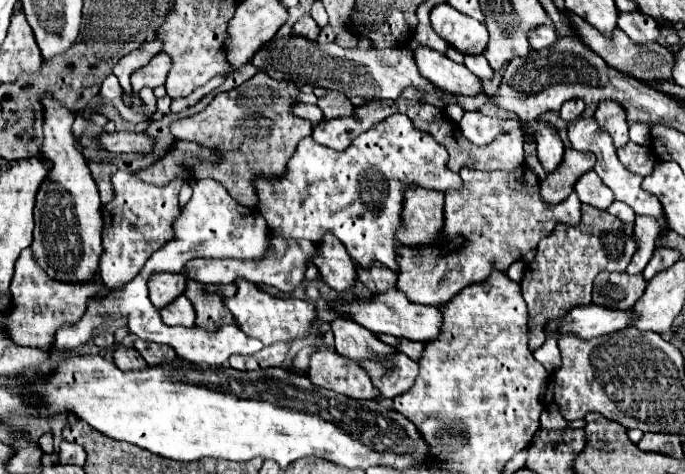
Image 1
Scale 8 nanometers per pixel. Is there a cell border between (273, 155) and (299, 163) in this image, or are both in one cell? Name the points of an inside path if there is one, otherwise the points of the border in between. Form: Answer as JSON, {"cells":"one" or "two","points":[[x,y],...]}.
{"cells":"two","points":[[258,178],[265,178],[266,180],[284,178],[287,174],[287,163],[290,160],[290,156],[293,156],[296,151],[298,142],[307,137]]}

